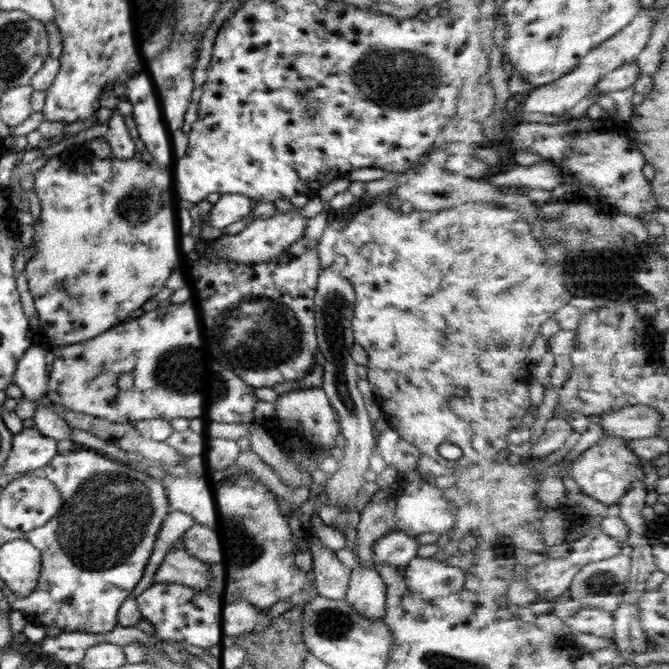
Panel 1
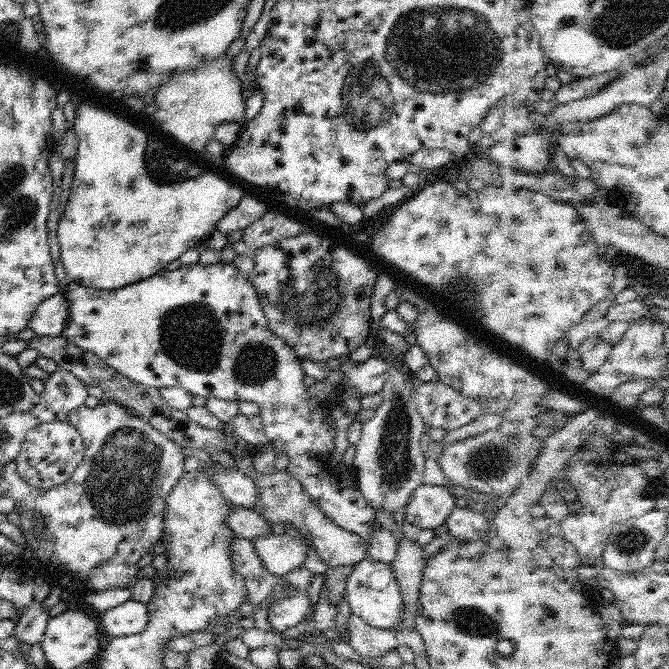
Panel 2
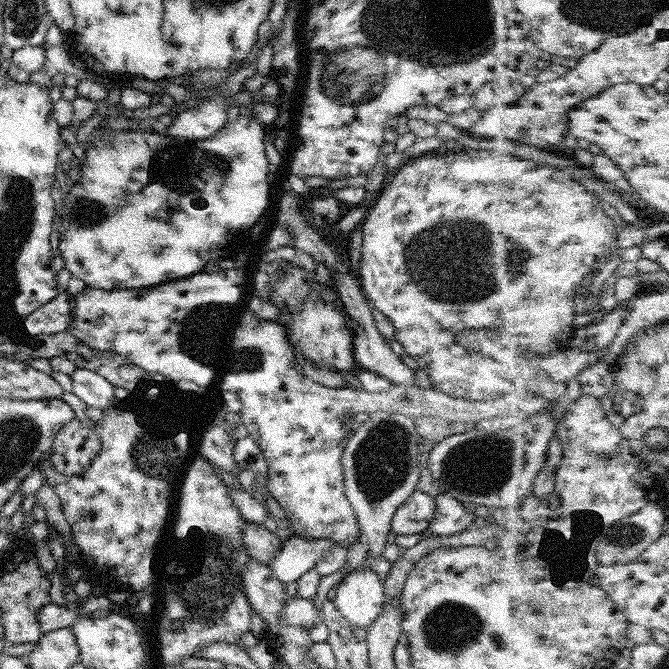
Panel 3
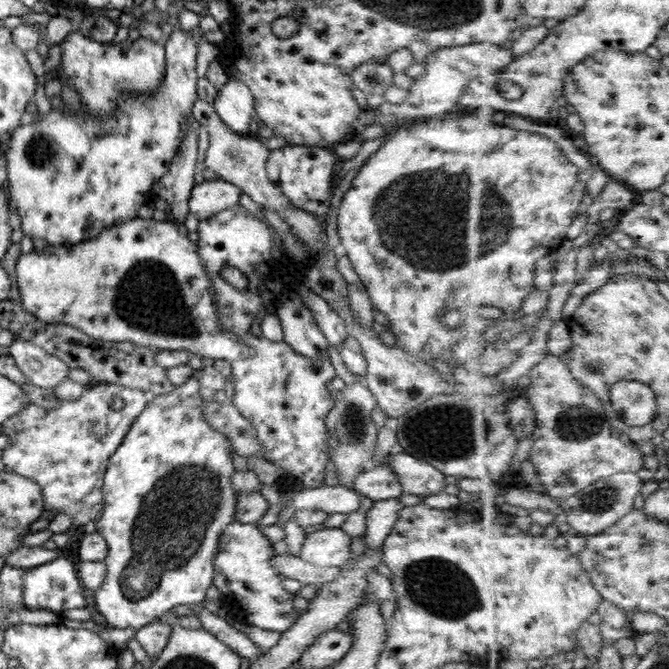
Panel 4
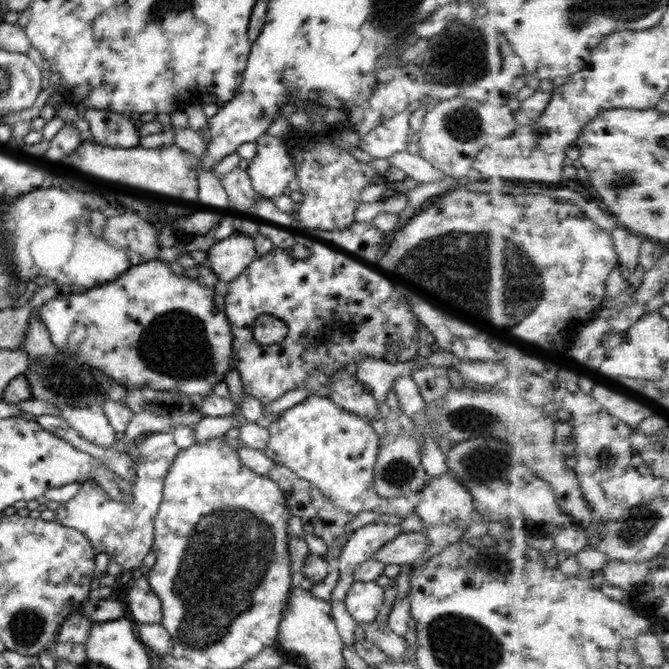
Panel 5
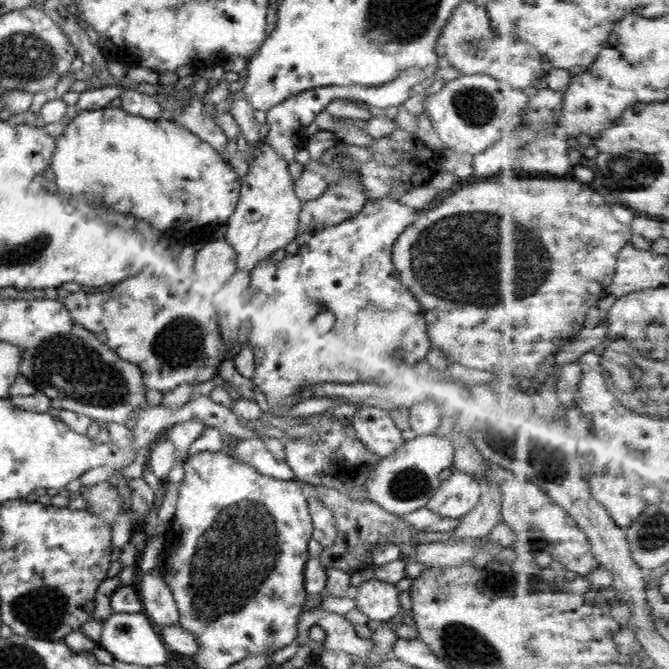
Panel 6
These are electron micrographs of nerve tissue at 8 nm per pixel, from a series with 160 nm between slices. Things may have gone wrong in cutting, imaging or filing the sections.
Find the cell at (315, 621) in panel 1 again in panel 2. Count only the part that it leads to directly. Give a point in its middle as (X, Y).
(372, 593)

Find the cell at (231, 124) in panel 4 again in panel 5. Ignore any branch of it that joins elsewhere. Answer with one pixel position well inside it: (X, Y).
(271, 171)

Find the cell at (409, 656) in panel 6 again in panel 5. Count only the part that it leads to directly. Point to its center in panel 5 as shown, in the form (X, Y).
(378, 634)

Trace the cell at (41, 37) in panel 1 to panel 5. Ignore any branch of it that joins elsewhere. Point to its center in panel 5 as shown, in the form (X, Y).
(1, 83)

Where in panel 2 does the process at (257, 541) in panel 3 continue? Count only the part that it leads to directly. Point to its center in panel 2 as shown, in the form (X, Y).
(243, 523)

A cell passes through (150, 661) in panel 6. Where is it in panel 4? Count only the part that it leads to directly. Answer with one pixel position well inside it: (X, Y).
(54, 585)

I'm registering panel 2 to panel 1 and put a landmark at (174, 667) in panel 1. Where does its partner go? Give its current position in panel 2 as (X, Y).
(189, 631)

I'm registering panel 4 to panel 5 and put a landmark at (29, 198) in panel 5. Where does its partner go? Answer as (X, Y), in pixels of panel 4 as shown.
(4, 137)

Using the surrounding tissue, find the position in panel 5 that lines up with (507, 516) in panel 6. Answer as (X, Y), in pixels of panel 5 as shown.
(502, 502)

